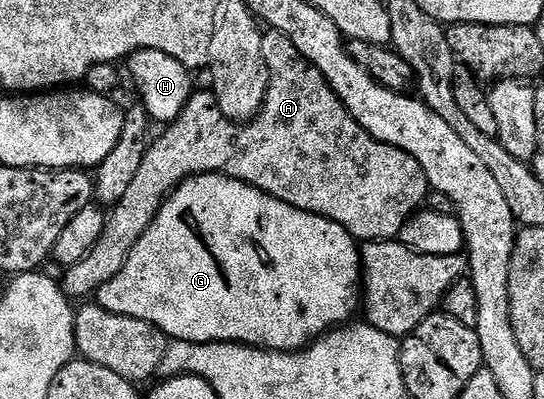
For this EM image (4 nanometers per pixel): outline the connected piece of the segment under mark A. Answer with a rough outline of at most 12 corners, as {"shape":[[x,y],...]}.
{"shape":[[265,30],[255,119],[196,89],[149,142],[98,245],[91,300],[179,183],[225,175],[353,239],[395,240],[430,188]]}

